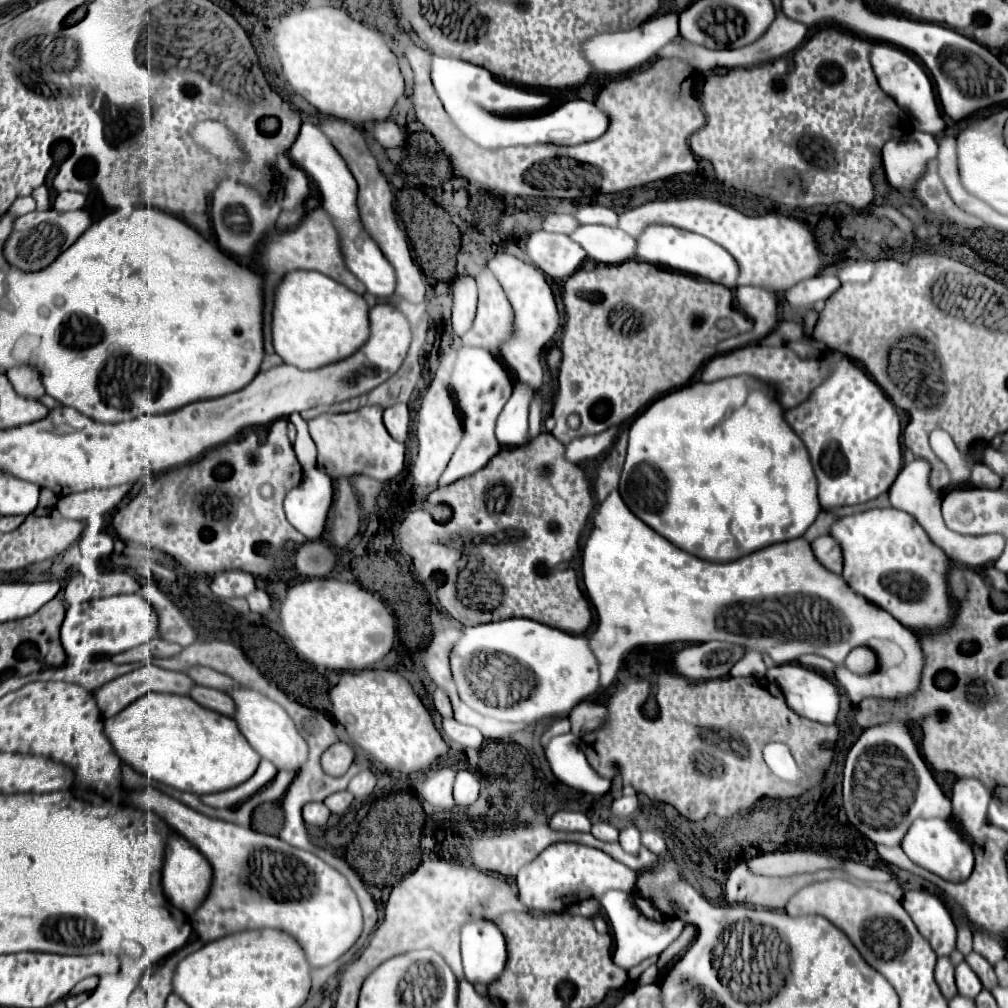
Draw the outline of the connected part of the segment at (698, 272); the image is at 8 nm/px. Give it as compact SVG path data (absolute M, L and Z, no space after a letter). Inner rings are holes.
M651 224L647 226L641 236L637 238L637 248L635 248L635 260L649 262L649 264L659 264L663 268L671 268L677 272L689 272L693 276L701 276L707 280L717 280L719 284L725 284L729 288L735 288L737 284L737 264L721 248L719 244L713 244L709 238L675 228L675 226L663 226L663 224Z

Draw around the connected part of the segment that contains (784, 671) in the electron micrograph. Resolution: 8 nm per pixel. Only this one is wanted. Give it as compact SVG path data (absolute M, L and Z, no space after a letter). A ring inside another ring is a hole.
M783 664L783 666L775 666L767 672L767 680L775 682L781 692L785 694L785 700L789 704L789 708L793 712L797 712L803 718L815 720L819 724L831 726L837 722L837 714L839 714L839 702L841 702L841 694L837 690L837 686L827 680L821 672L811 670L807 666L801 664Z

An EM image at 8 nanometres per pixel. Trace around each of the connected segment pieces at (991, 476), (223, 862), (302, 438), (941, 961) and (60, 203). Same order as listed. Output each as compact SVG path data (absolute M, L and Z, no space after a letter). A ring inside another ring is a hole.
M983 462L977 464L977 468L973 470L973 478L969 480L973 486L981 486L981 488L1001 488L1003 478L997 476L989 466L985 466Z
M155 788L127 792L127 800L129 804L139 804L159 814L159 818L209 860L213 884L205 902L191 918L191 926L203 942L213 942L241 930L275 928L291 934L301 944L311 968L321 968L343 956L359 938L363 918L357 896L345 876L329 868L319 856L289 846L275 836L255 832L253 828L199 814ZM227 884L229 906L225 904Z
M297 412L293 416L289 416L289 420L297 428L297 440L295 440L295 446L293 446L297 458L299 458L299 462L301 462L303 468L313 468L315 466L315 454L317 452L315 452L315 444L311 440L311 436L309 436L307 422Z
M941 956L937 958L937 966L935 966L935 980L943 992L943 996L949 1000L953 994L957 994L957 988L955 988L955 978L953 978L953 962L949 956Z
M61 192L57 194L53 208L57 212L69 212L69 210L81 210L85 206L85 196L81 192Z

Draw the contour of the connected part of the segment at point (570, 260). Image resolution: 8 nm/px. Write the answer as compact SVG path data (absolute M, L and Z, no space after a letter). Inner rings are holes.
M537 230L527 240L527 254L531 262L541 268L555 282L567 280L587 258L585 250L565 234Z

